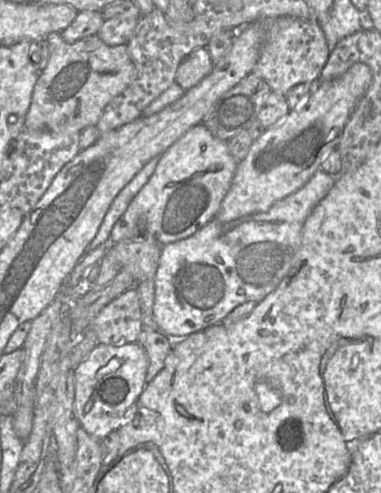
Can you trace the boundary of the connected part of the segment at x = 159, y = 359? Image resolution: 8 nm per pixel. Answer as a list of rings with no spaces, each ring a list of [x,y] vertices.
[[[144,327],[138,335],[137,343],[144,349],[149,360],[146,383],[151,382],[163,369],[173,341],[174,339],[167,337],[162,331],[152,330],[149,327]]]

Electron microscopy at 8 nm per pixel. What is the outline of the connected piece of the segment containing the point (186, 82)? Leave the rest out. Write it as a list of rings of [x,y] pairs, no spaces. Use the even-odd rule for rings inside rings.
[[[206,47],[197,48],[192,51],[179,65],[175,81],[185,91],[196,86],[214,68],[209,52]]]

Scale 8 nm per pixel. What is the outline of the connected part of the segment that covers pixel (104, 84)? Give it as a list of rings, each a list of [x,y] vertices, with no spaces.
[[[59,32],[50,33],[46,41],[49,45],[49,60],[47,66],[39,72],[34,86],[31,104],[25,118],[25,129],[62,133],[82,131],[89,126],[96,126],[104,108],[122,93],[136,76],[136,67],[127,45],[109,46],[97,34],[74,43],[67,43]]]

